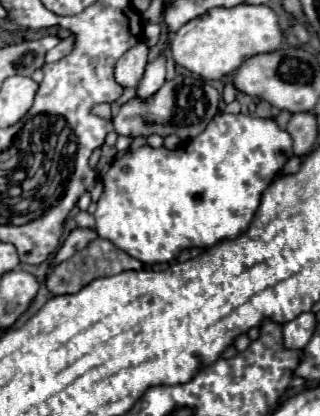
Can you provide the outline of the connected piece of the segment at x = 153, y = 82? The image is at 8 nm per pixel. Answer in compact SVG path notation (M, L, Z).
M156 58L154 62L148 64L140 84L138 84L138 96L146 98L150 94L154 94L166 80L166 68L164 68L164 58Z

